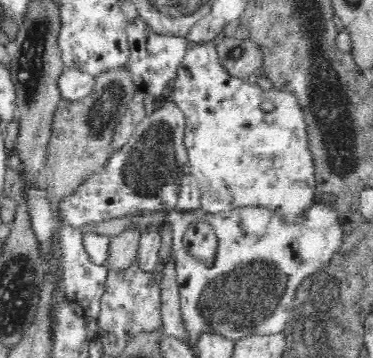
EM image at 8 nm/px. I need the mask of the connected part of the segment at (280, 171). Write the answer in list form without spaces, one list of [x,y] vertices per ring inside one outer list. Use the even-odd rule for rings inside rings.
[[[212,42],[196,44],[188,46],[182,60],[179,62],[176,78],[170,100],[174,101],[185,114],[185,131],[183,136],[183,145],[187,150],[187,163],[190,167],[191,175],[195,178],[201,188],[201,208],[210,214],[218,214],[229,212],[234,209],[240,209],[242,206],[258,206],[272,210],[274,213],[280,214],[281,221],[284,224],[296,224],[304,220],[304,214],[310,210],[310,206],[315,202],[315,193],[317,192],[316,171],[311,151],[310,135],[308,135],[308,125],[304,119],[304,111],[302,105],[298,102],[297,94],[291,92],[288,96],[280,94],[280,102],[274,102],[274,108],[271,111],[263,111],[260,107],[262,102],[269,100],[264,91],[259,86],[251,86],[247,84],[247,80],[242,80],[230,76],[222,65],[219,64],[216,46]]]

